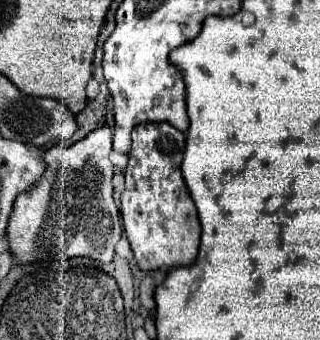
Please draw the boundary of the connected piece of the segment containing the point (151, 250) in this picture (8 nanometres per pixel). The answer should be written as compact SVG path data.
M147 122L133 128L133 148L125 168L125 190L121 194L123 228L141 270L169 270L195 260L201 242L197 208L181 176L185 136L167 122Z

